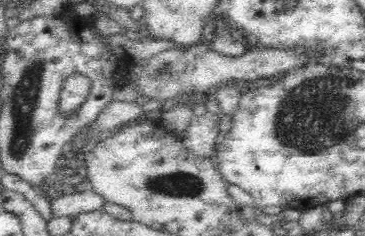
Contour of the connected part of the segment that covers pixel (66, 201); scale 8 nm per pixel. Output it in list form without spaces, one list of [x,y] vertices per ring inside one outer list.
[[[90,186],[87,190],[77,190],[72,194],[60,194],[51,200],[53,215],[72,215],[97,210],[105,204],[105,197]]]

